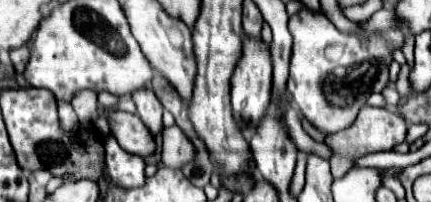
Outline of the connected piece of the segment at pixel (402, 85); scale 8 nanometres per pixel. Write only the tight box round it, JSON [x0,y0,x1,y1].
[396,63,413,99]

